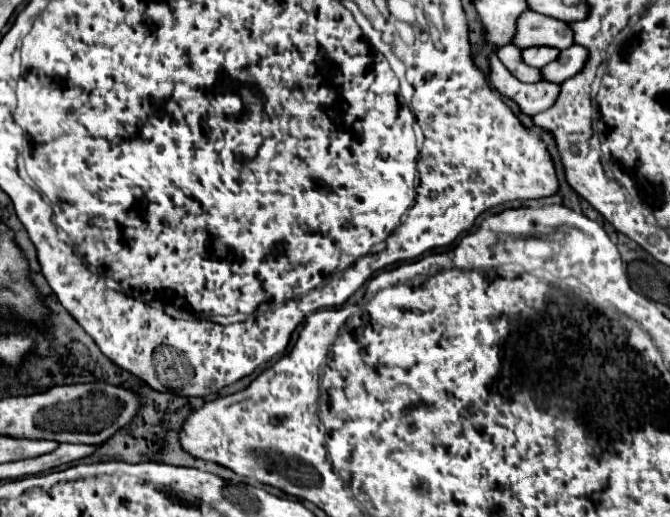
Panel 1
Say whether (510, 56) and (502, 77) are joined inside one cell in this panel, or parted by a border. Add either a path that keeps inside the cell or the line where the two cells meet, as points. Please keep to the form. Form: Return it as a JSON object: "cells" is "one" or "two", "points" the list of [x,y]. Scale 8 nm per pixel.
{"cells":"two","points":[[495,52],[498,59],[504,64],[504,67],[512,73],[513,78],[527,84],[537,83],[541,80]]}

